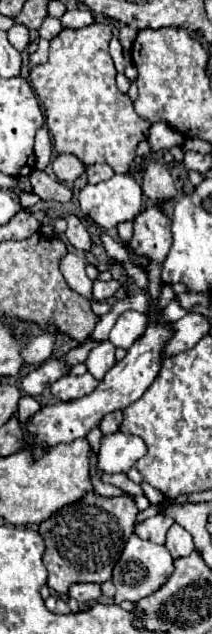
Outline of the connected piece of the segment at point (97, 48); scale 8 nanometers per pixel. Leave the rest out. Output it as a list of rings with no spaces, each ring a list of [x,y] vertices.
[[[93,22],[87,28],[81,30],[61,30],[49,46],[49,60],[45,64],[39,64],[31,70],[29,82],[45,110],[45,124],[51,132],[53,148],[57,154],[75,154],[79,160],[85,162],[85,166],[91,164],[109,164],[115,172],[127,174],[131,170],[131,164],[135,160],[135,148],[143,140],[149,122],[137,116],[133,110],[133,102],[127,94],[121,94],[115,86],[115,66],[109,56],[109,42],[111,42],[111,28],[107,24]]]

